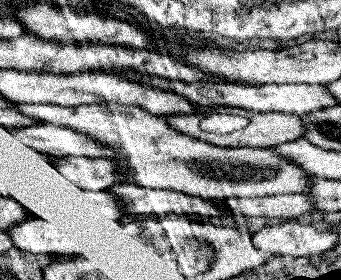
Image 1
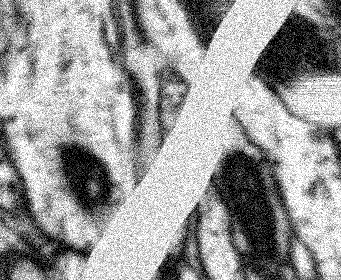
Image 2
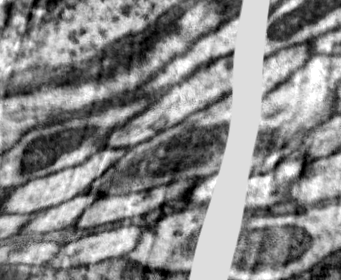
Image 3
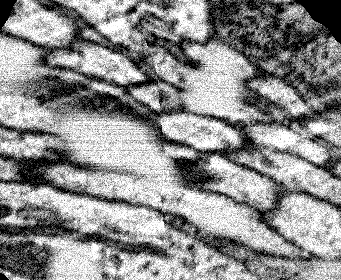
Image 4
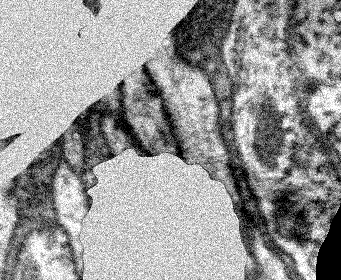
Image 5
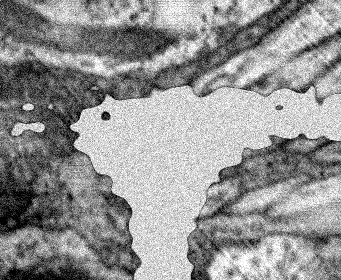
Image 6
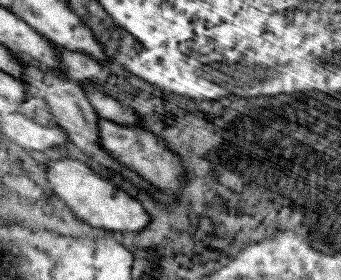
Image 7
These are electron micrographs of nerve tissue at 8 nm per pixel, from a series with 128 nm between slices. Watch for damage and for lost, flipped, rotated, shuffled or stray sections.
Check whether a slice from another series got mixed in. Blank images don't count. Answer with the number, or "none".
2

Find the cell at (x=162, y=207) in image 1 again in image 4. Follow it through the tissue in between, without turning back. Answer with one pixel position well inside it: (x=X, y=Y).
(x=102, y=62)

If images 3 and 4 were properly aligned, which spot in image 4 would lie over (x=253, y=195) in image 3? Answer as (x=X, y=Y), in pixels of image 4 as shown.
(x=146, y=75)

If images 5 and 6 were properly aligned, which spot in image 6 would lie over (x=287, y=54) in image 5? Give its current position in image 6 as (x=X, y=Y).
(x=98, y=16)

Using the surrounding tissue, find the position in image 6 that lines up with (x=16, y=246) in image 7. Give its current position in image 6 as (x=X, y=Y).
(x=314, y=233)

